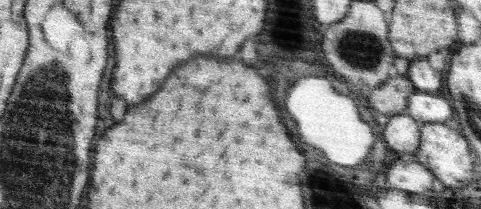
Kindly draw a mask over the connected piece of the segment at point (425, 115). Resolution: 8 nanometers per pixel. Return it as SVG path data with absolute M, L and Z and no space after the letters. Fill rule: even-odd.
M419 91L409 97L405 113L420 123L437 123L437 121L445 123L445 119L453 115L453 109L441 95Z

